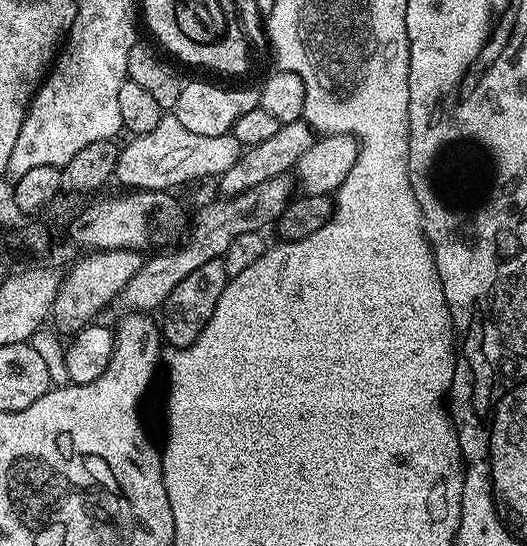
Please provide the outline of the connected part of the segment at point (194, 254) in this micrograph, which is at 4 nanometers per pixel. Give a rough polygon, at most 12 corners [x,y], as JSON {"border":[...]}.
{"border":[[284,174],[201,207],[177,250],[125,284],[120,311],[160,309],[177,284],[261,232],[294,192]]}

